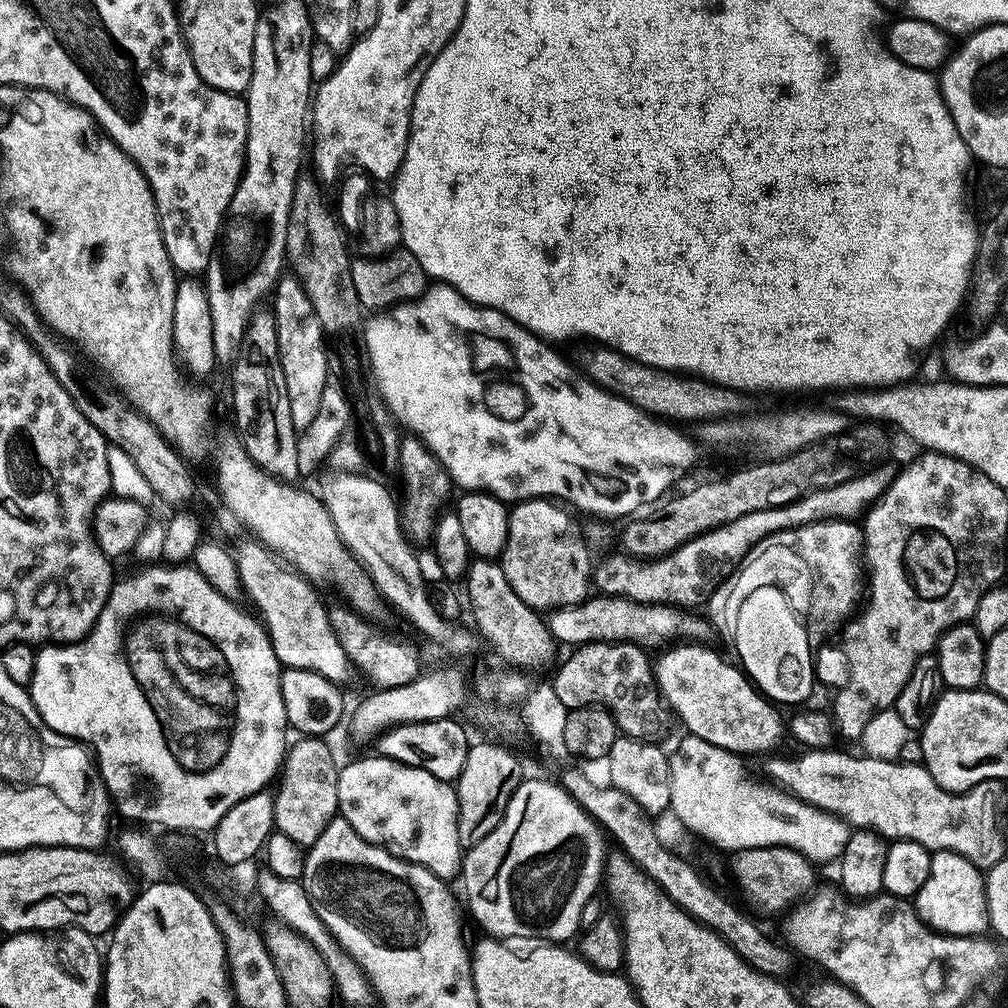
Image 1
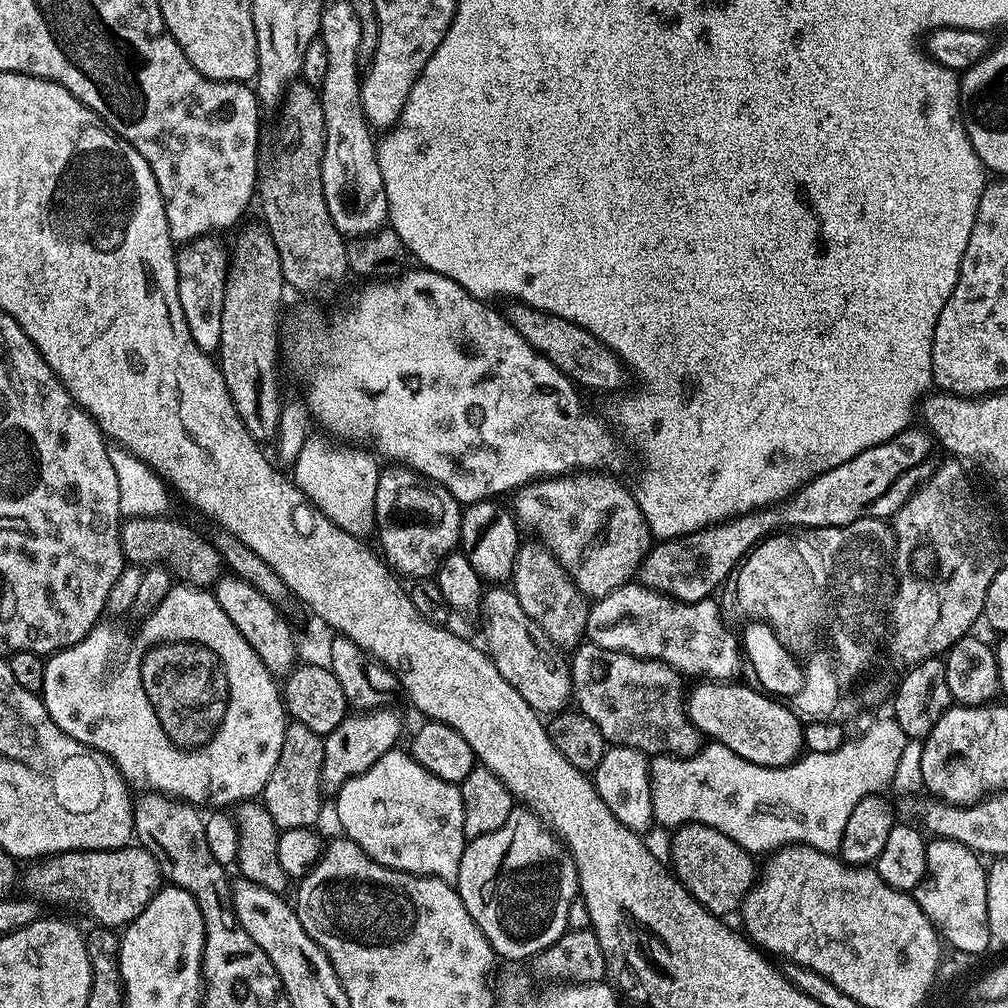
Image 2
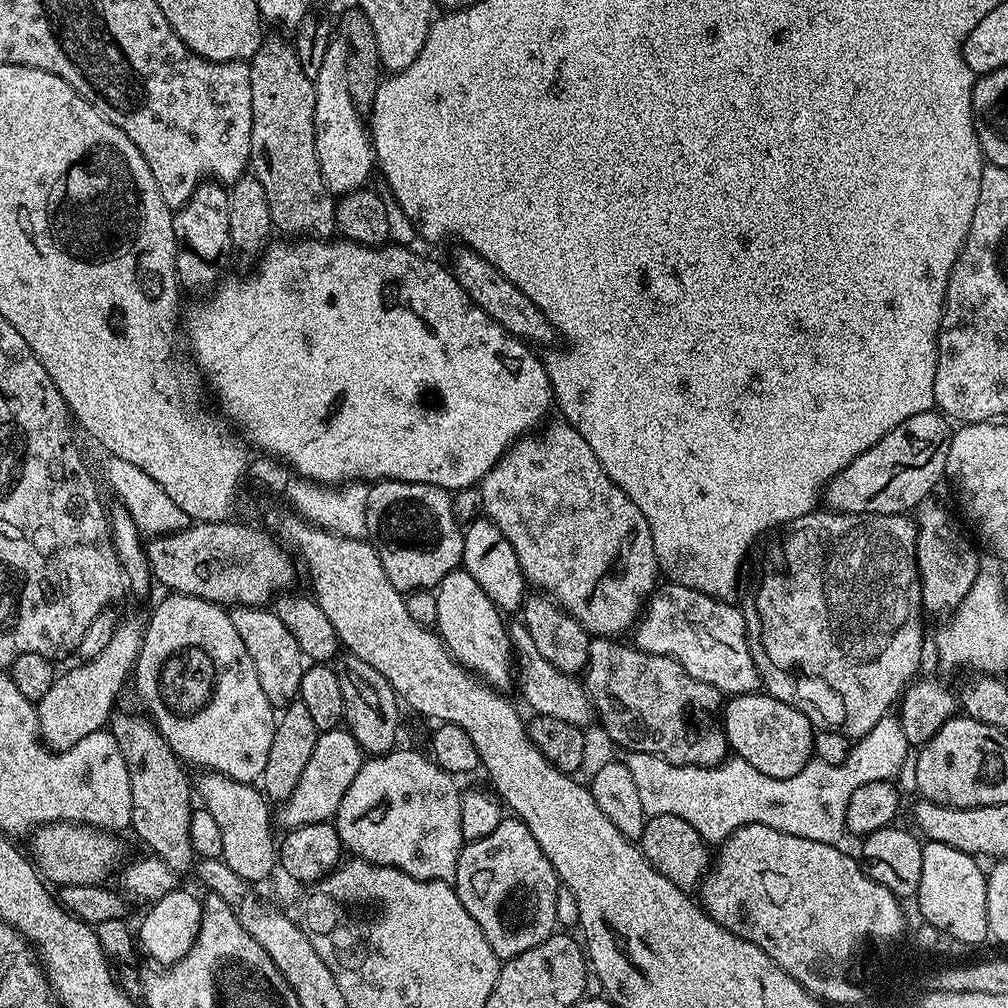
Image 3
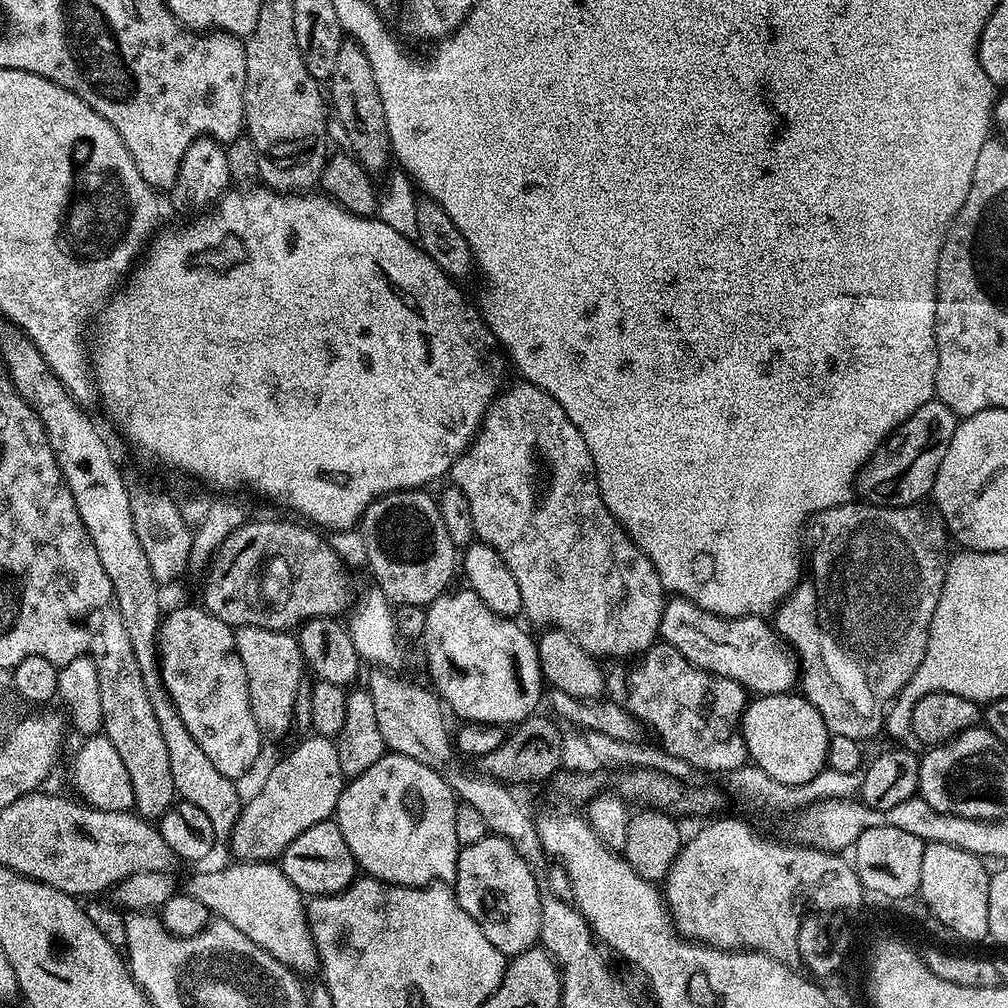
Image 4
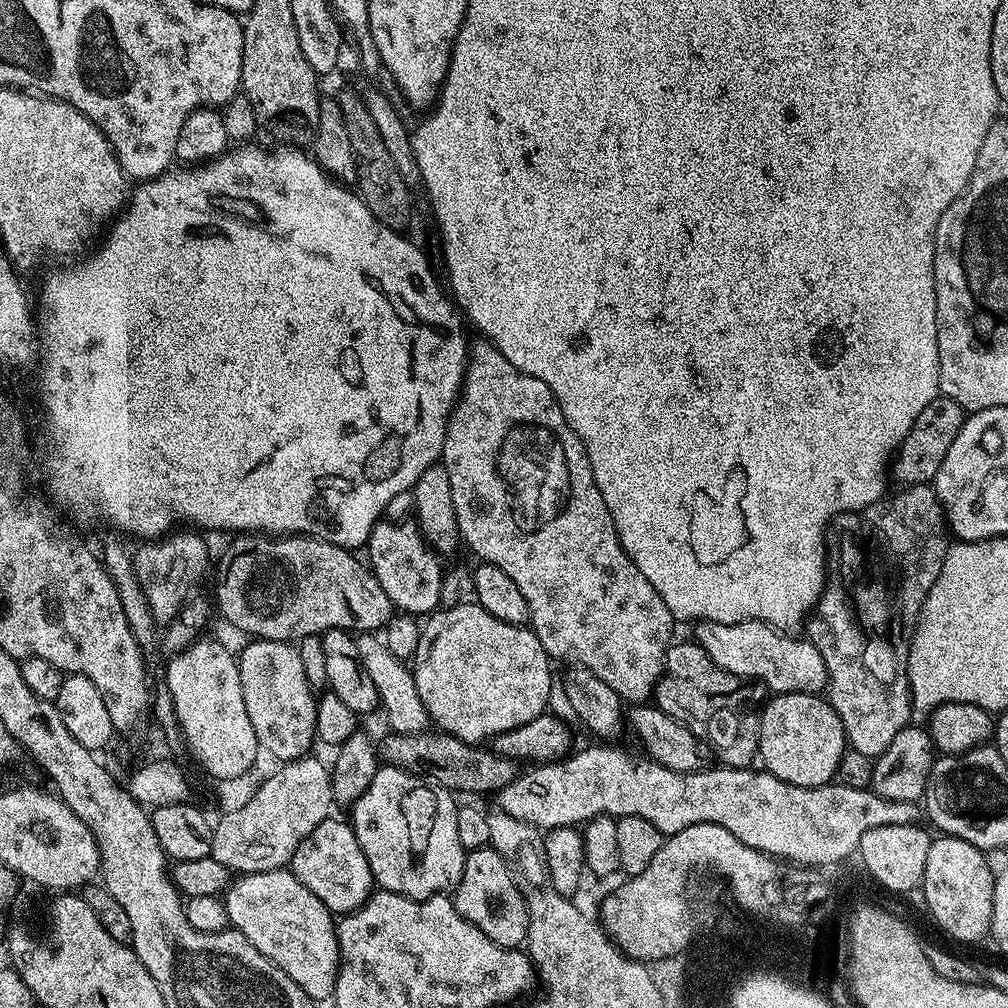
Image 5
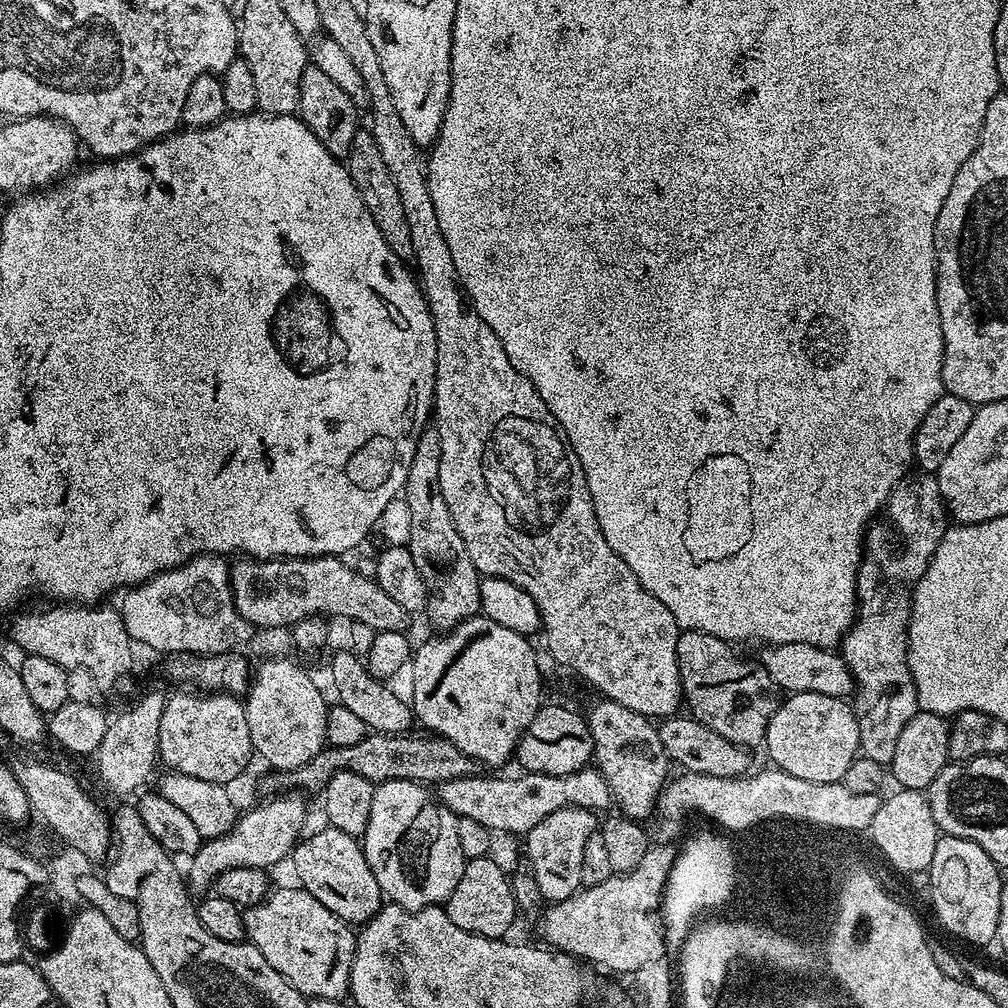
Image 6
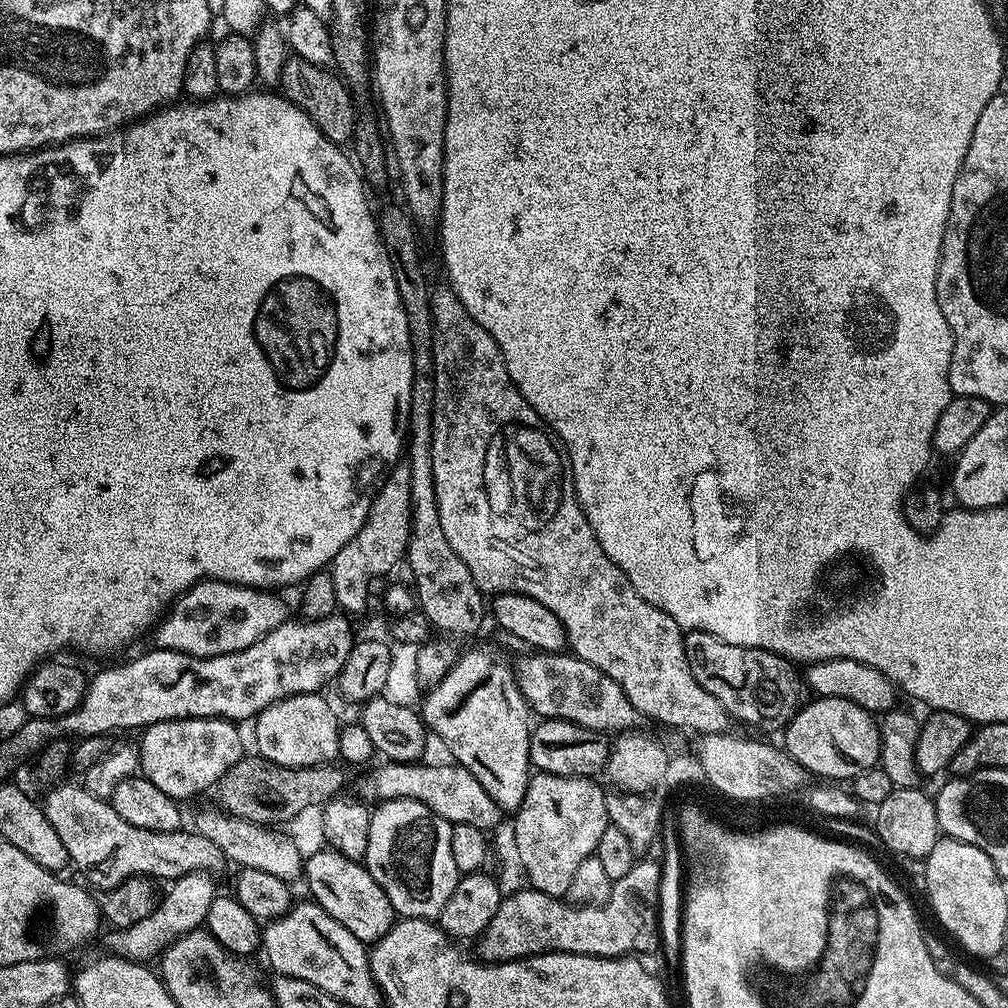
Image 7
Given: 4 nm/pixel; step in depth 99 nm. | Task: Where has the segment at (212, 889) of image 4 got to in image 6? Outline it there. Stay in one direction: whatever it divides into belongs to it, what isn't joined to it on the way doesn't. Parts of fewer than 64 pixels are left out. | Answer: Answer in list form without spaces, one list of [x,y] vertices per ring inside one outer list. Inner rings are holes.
[[[280,888],[269,891],[268,899],[252,908],[243,909],[244,934],[252,944],[306,998],[331,1000],[349,995],[350,970],[356,953],[353,929],[338,919],[314,894],[305,888]]]

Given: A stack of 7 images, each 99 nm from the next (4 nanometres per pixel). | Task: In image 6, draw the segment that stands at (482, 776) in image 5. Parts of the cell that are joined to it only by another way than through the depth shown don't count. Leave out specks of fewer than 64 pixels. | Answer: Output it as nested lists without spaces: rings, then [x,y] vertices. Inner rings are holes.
[[[369,734],[362,738],[362,742],[354,742],[354,746],[334,748],[326,746],[306,766],[296,768],[293,772],[273,771],[263,779],[263,787],[276,788],[272,790],[303,790],[305,793],[319,793],[339,772],[353,772],[362,774],[362,778],[371,780],[373,784],[383,784],[385,780],[414,780],[425,786],[439,784],[450,778],[475,776],[478,765],[471,760],[458,746],[454,746],[446,738],[435,734],[412,736],[413,734],[397,734],[386,736],[383,734]]]

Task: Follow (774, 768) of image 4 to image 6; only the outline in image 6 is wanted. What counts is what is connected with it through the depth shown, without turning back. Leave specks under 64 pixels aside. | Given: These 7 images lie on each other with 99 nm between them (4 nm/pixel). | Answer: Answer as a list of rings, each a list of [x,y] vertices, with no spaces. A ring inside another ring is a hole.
[[[794,692],[787,697],[788,701],[781,703],[777,707],[776,712],[770,718],[768,729],[764,735],[763,747],[768,748],[768,756],[773,760],[775,767],[779,771],[790,774],[794,778],[806,778],[806,782],[822,782],[823,784],[838,784],[843,781],[846,770],[850,770],[850,762],[854,762],[860,752],[860,731],[858,730],[858,722],[853,705],[847,699],[838,696],[823,696],[822,694],[814,694],[813,692]]]

